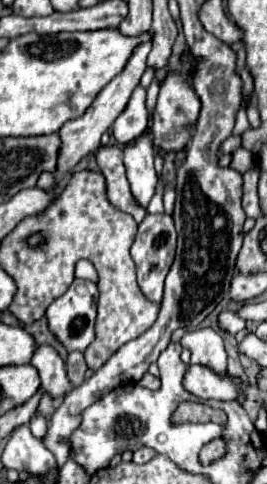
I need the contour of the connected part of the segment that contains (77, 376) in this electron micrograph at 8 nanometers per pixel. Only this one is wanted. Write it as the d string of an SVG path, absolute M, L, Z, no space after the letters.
M71 352L67 356L67 376L71 380L73 386L81 386L83 380L85 380L85 372L87 372L87 364L85 364L85 358L83 354L79 352Z

